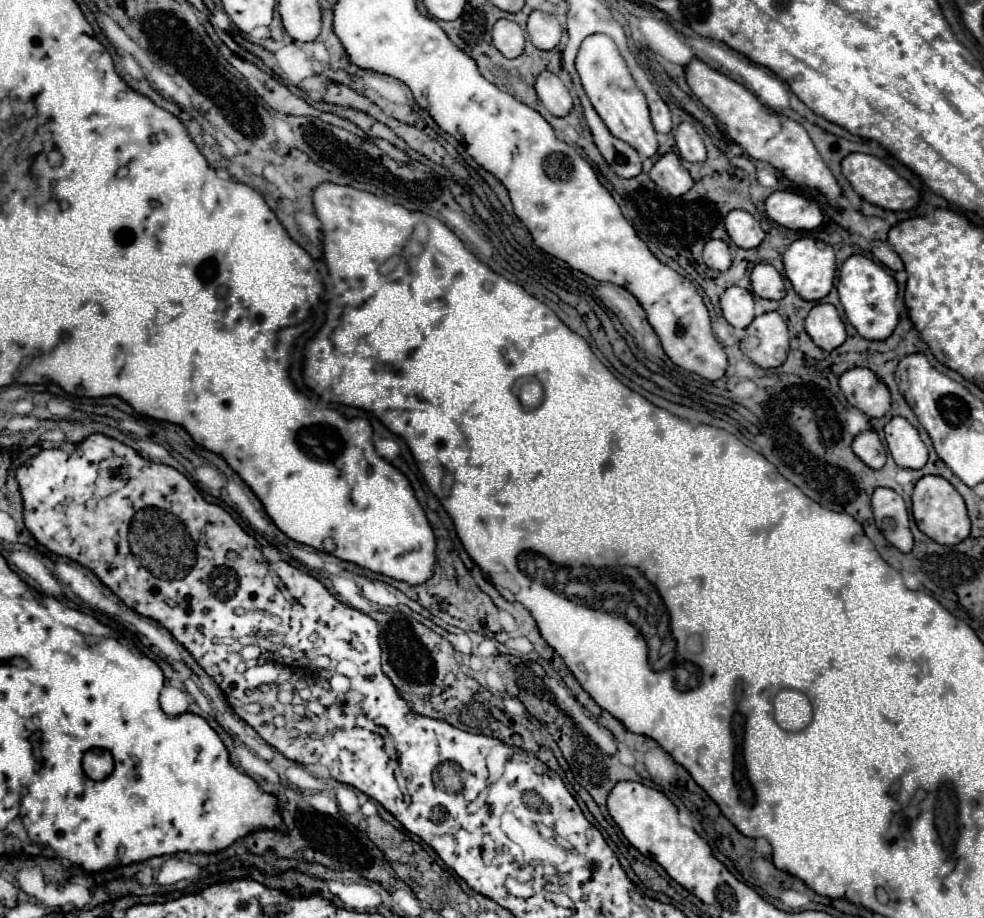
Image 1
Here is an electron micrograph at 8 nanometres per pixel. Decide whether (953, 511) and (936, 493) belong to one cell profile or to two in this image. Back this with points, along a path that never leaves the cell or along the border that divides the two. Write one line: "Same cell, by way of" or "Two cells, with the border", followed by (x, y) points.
Same cell, by way of (945, 501)

